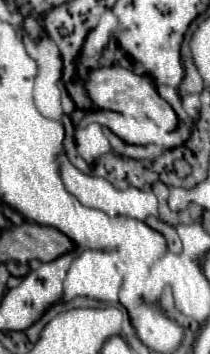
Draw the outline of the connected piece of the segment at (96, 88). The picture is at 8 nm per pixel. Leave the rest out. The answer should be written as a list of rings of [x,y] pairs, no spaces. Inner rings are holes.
[[[117,63],[108,68],[90,70],[88,82],[86,82],[86,92],[88,92],[90,100],[94,102],[94,106],[100,110],[112,110],[112,112],[120,112],[120,114],[128,114],[128,116],[136,116],[136,118],[150,118],[166,132],[172,132],[176,128],[176,114],[168,106],[168,102],[164,102],[158,96],[156,88],[150,82],[142,80],[128,66],[124,68]]]

